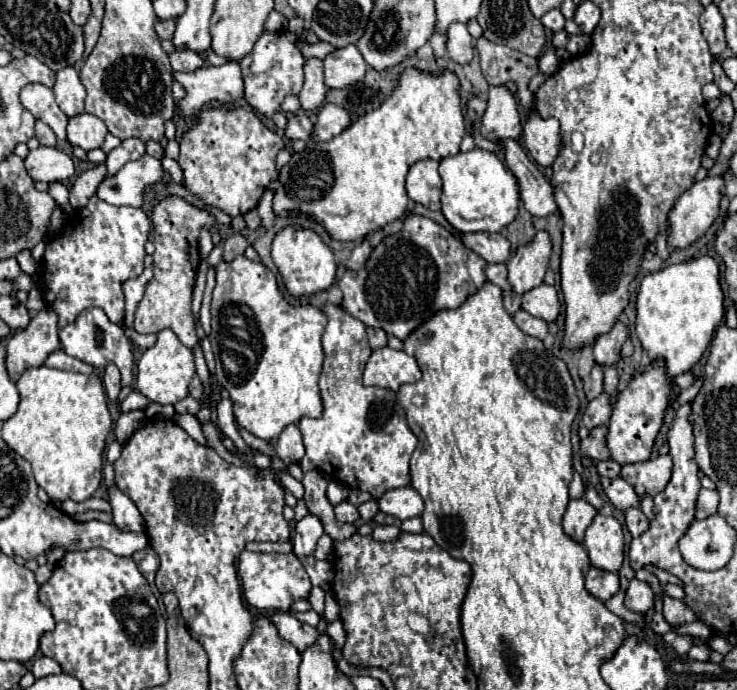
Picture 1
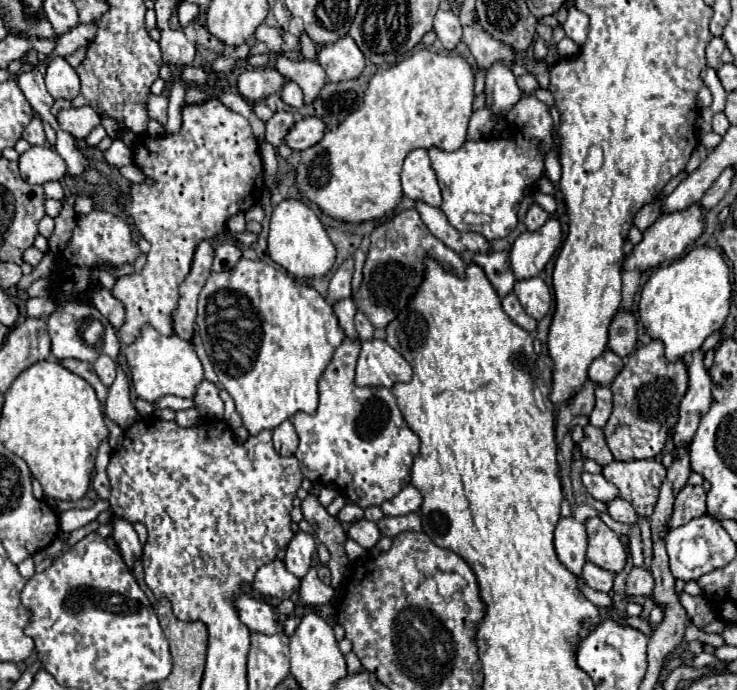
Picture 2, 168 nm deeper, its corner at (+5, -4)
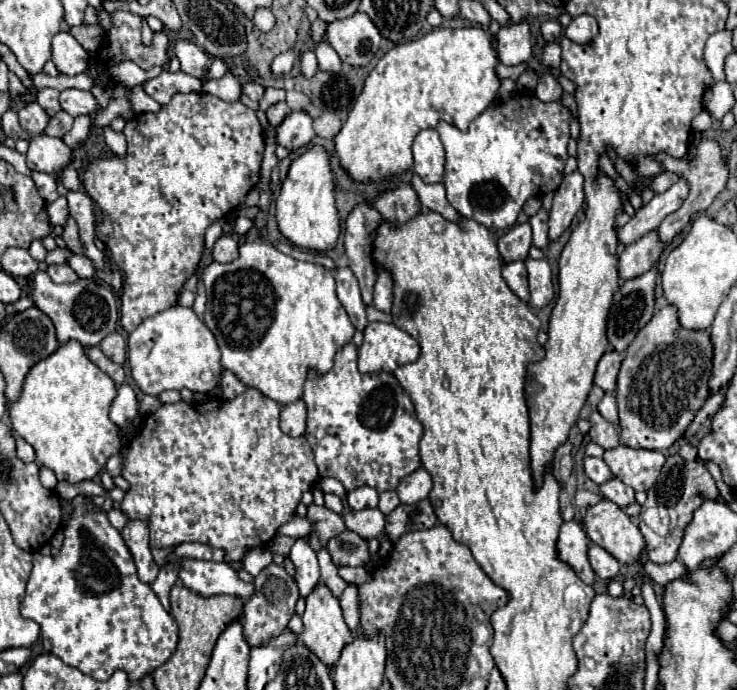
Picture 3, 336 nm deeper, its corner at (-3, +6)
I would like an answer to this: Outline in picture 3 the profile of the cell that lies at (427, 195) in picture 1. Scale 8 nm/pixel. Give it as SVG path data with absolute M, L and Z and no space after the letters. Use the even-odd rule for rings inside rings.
M424 129L412 143L414 165L412 171L424 183L438 183L444 177L444 147L436 129Z

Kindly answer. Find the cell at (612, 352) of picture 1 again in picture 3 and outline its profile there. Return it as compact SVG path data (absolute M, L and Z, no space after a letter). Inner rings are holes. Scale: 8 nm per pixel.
M608 349L602 359L598 361L598 367L596 367L596 377L594 377L594 383L604 389L604 393L614 393L616 391L616 375L618 375L618 369L620 369L620 363L622 363L622 355Z

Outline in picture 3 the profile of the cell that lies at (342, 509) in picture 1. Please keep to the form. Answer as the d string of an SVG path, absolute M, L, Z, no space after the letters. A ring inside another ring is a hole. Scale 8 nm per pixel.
M358 487L348 493L348 505L356 511L366 507L378 507L378 491L372 487Z

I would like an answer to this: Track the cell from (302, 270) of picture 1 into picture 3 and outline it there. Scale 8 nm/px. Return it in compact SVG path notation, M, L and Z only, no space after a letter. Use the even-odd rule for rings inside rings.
M314 145L292 161L288 177L284 179L276 199L276 221L280 233L296 247L328 251L336 245L340 235L340 219L334 199L334 173L330 167L330 155L324 147Z

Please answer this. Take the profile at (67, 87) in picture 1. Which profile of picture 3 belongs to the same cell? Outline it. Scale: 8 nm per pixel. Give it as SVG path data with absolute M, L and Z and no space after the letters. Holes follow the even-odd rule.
M60 31L54 37L52 61L64 75L78 75L88 69L88 53L68 31Z

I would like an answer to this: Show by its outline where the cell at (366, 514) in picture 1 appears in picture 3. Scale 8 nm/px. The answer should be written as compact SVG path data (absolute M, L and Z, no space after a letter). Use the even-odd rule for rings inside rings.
M384 491L384 493L380 493L380 505L378 505L378 509L380 509L384 515L388 515L390 511L394 511L398 505L400 505L400 499L398 499L398 495L396 495L394 491Z

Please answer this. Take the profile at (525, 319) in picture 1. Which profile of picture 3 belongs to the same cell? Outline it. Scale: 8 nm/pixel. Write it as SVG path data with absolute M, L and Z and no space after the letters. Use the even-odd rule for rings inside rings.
M508 261L502 263L502 277L508 283L508 287L522 299L528 303L528 279L526 279L526 267L524 261Z

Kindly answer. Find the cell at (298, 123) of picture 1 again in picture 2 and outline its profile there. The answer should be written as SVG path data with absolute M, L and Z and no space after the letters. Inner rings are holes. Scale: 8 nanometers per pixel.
M278 111L270 121L266 121L266 141L272 143L274 147L284 143L284 137L288 131L294 127L294 115L288 111Z

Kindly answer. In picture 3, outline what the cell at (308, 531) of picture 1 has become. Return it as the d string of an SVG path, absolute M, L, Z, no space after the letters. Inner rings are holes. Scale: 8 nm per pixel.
M298 539L290 551L290 559L296 567L294 579L300 589L300 597L308 597L320 581L320 565L316 559L316 551L304 539Z

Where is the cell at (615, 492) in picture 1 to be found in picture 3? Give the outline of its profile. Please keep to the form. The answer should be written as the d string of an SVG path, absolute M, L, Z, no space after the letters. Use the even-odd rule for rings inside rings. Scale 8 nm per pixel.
M584 457L584 471L596 485L602 485L604 481L610 481L614 477L610 467L598 457Z

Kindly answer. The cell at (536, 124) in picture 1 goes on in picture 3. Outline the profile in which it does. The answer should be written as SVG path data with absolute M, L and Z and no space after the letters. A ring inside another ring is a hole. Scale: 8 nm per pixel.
M546 71L540 79L538 79L538 87L536 87L536 97L544 103L548 101L556 101L562 97L562 85L558 83L558 77L552 71Z

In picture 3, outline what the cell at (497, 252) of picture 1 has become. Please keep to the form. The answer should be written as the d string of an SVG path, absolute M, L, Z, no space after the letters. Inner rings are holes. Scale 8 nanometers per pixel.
M416 173L412 175L412 189L418 195L418 201L422 207L440 213L442 217L450 219L450 221L458 221L460 215L456 213L456 209L452 205L446 203L446 193L444 193L444 185L442 183L432 183L426 185Z

